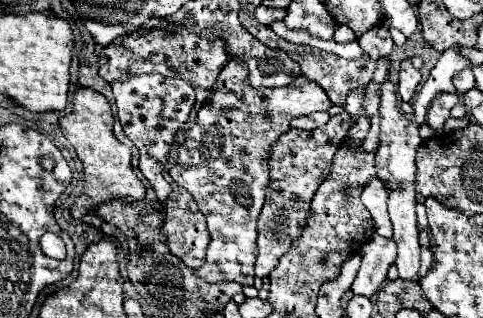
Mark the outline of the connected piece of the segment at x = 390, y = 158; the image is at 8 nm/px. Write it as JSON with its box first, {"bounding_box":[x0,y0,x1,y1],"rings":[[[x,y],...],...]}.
{"bounding_box":[375,82,421,282],"rings":[[[383,82],[381,86],[381,106],[379,106],[379,114],[381,114],[381,146],[377,150],[377,158],[375,158],[375,168],[377,168],[377,176],[383,182],[389,182],[393,186],[393,190],[389,192],[389,214],[391,214],[391,222],[393,222],[393,240],[397,244],[397,272],[401,280],[411,280],[417,282],[419,280],[419,232],[417,232],[417,220],[415,220],[415,154],[417,148],[421,144],[421,136],[419,136],[419,126],[415,122],[409,120],[409,116],[401,114],[399,106],[397,106],[397,96],[395,96],[395,86],[391,82]]]}

